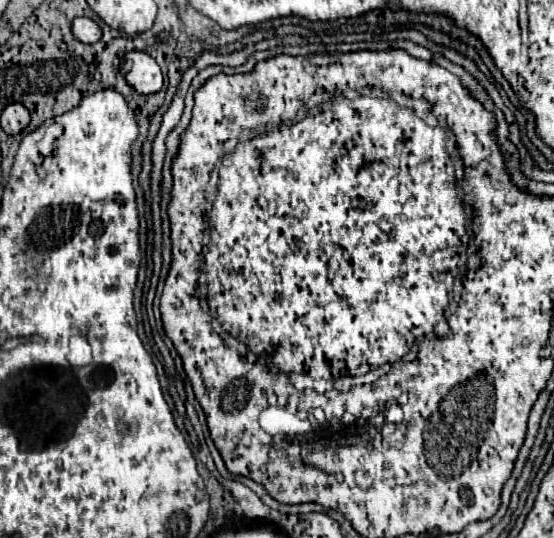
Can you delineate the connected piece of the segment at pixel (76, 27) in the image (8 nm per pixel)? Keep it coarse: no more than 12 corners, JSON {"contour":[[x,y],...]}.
{"contour":[[76,18],[72,32],[80,42],[98,42],[100,26],[92,18]]}

